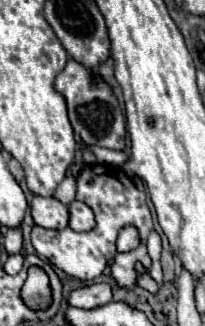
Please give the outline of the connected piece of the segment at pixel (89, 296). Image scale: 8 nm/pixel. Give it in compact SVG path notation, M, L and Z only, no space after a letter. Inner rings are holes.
M91 284L85 288L77 288L69 294L69 304L77 306L77 308L85 308L85 310L103 306L111 300L113 300L111 284Z

